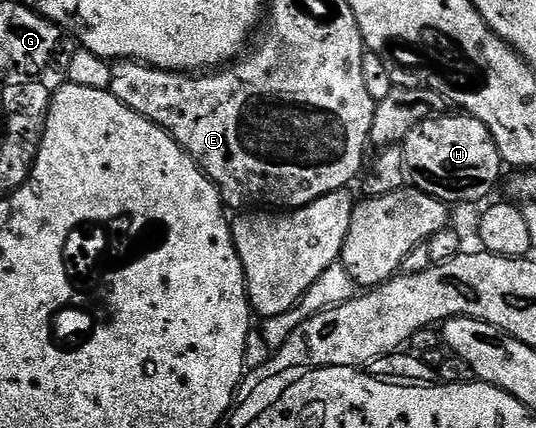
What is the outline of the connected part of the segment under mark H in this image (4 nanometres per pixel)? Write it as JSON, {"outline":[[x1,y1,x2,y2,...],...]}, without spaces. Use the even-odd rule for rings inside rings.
{"outline":[[444,114,437,117,436,120,421,122,416,128,409,130,409,134,403,139,401,147,410,183,448,206,475,204,478,200,483,199,486,201,488,199,486,196,494,190,499,175,505,171,504,162,499,157,497,146,493,142,484,121,466,114,451,115]]}

